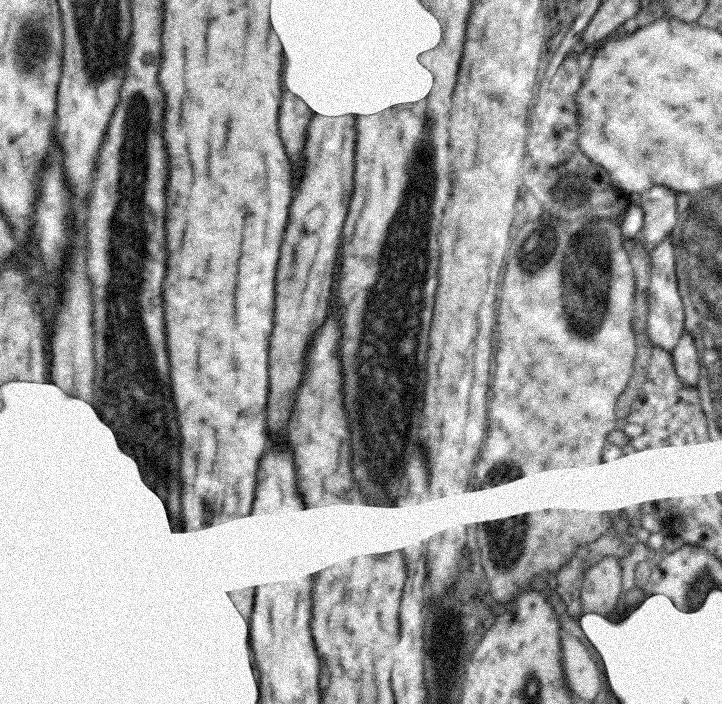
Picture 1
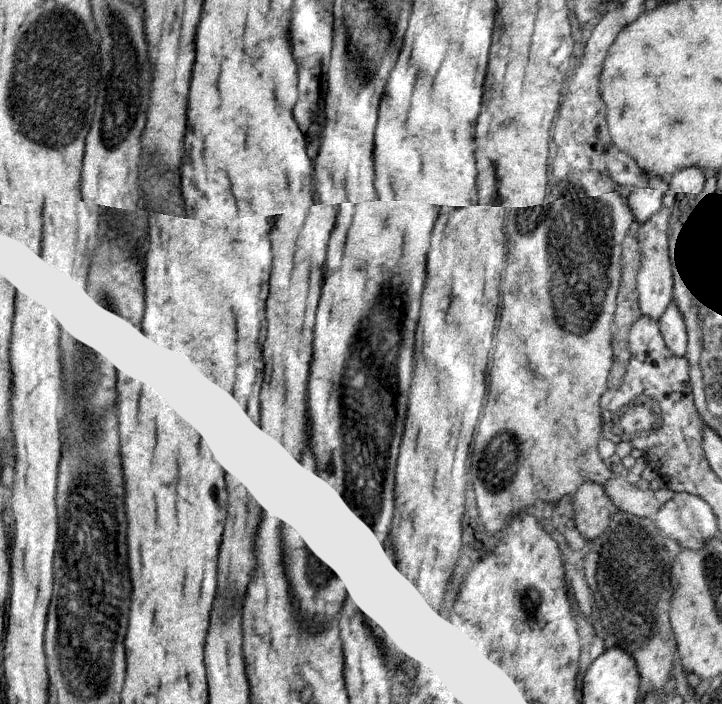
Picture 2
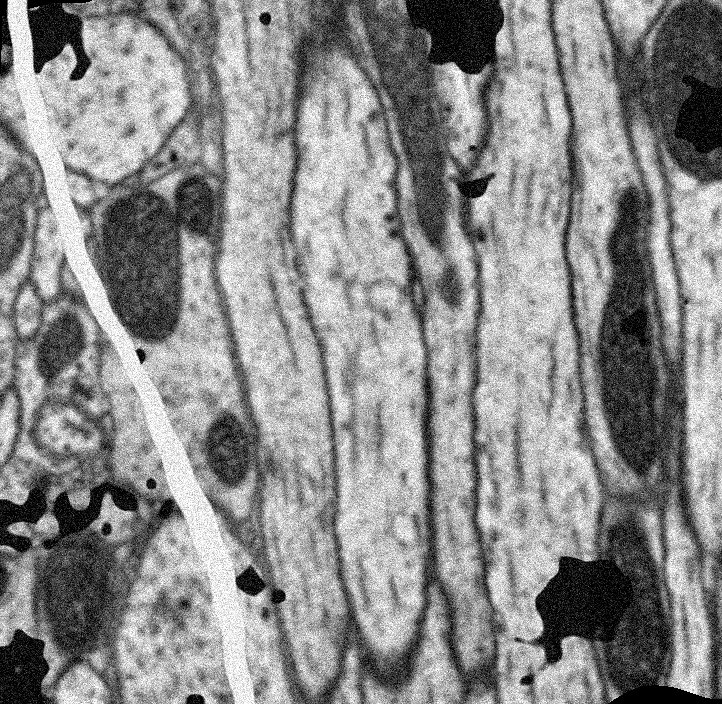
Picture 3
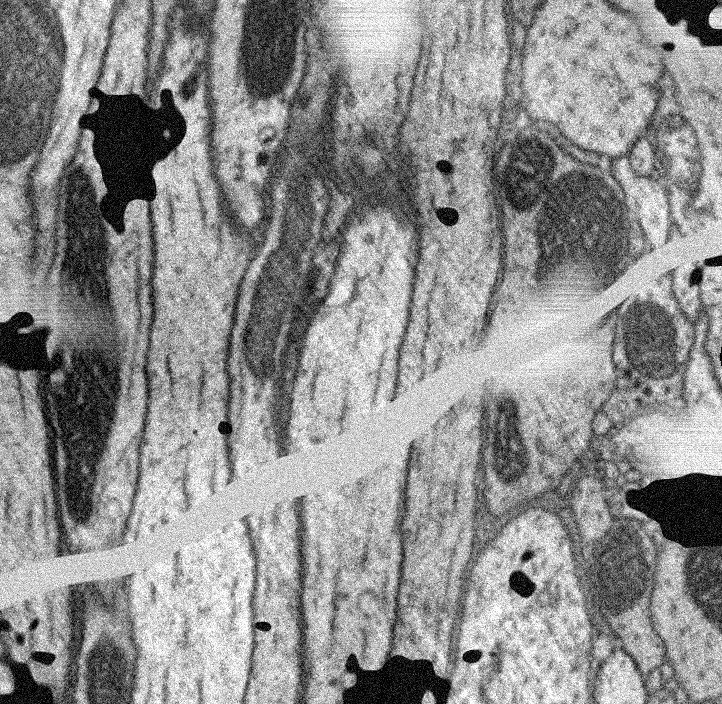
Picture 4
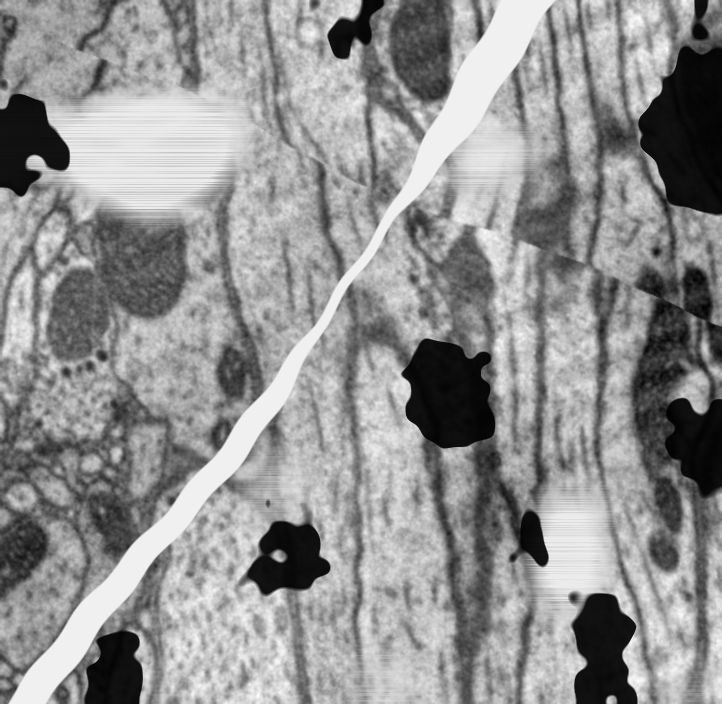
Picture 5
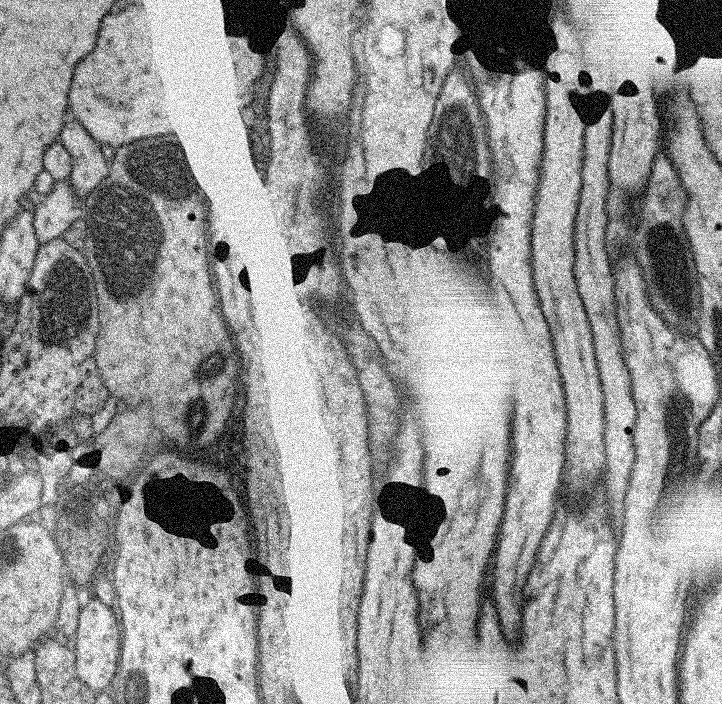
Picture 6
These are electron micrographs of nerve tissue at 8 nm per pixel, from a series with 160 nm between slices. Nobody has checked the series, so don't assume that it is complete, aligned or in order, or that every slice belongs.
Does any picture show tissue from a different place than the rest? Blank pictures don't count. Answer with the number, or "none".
none

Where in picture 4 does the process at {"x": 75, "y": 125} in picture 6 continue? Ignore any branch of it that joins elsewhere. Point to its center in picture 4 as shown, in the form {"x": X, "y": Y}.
{"x": 647, "y": 201}

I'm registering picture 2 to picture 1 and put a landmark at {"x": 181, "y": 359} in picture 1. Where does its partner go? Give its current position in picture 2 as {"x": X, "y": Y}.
{"x": 146, "y": 423}

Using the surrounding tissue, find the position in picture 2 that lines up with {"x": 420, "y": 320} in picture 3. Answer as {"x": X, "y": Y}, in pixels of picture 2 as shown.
{"x": 313, "y": 305}

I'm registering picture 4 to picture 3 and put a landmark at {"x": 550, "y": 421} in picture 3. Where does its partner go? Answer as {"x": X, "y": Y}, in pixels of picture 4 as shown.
{"x": 178, "y": 413}

